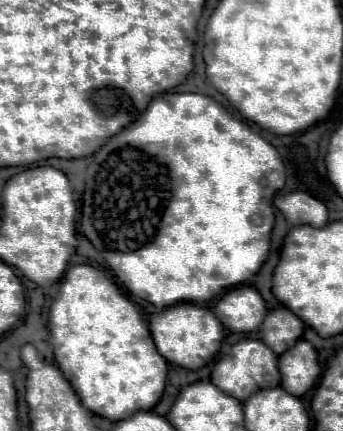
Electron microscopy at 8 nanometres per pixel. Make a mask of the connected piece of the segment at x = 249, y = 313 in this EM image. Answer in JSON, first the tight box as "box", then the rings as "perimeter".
{"box":[213,285,267,333],"perimeter":[[[239,285],[221,295],[213,311],[229,331],[249,333],[261,325],[267,307],[255,287]]]}

